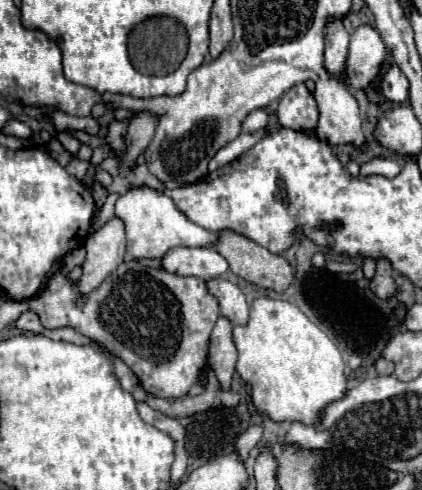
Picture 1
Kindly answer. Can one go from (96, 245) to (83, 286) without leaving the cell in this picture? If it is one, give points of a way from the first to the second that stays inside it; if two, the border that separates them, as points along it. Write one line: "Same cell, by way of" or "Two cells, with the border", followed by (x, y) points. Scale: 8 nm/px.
Same cell, by way of (101, 267)

